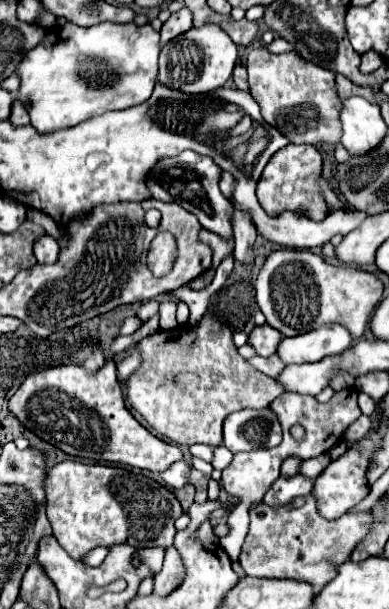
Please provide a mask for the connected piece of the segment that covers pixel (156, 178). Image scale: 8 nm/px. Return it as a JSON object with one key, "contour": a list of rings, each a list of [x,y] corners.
{"contour":[[[184,151],[176,157],[164,157],[160,159],[148,175],[148,189],[154,199],[170,201],[182,205],[186,211],[194,213],[200,221],[200,225],[212,233],[218,233],[222,237],[232,237],[232,203],[220,193],[220,175],[222,171],[216,167],[216,163],[210,157],[198,155],[194,151]]]}

